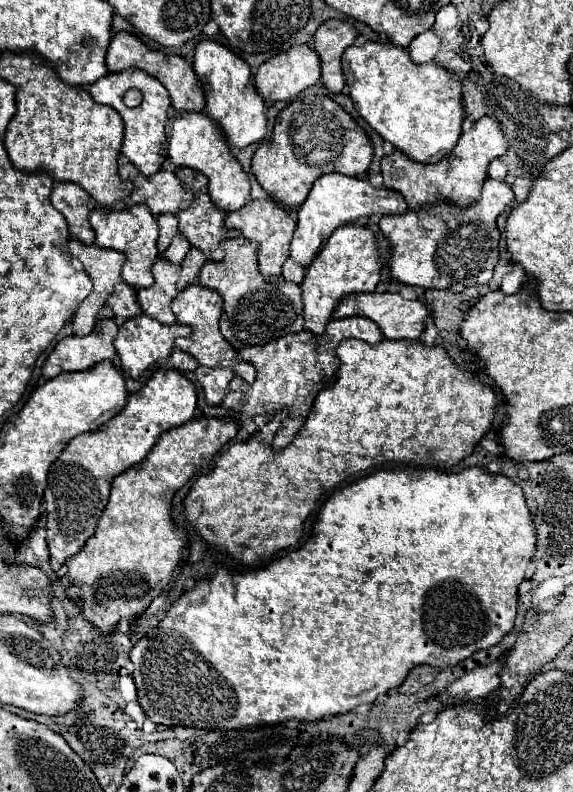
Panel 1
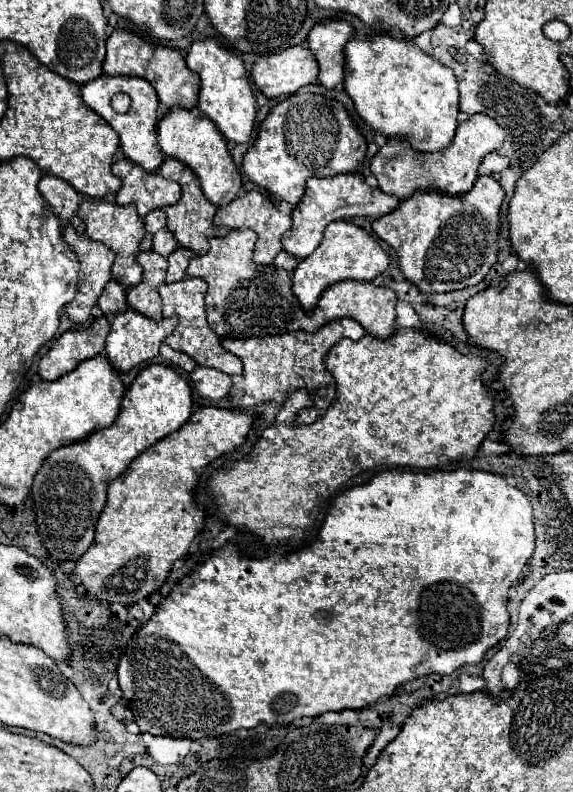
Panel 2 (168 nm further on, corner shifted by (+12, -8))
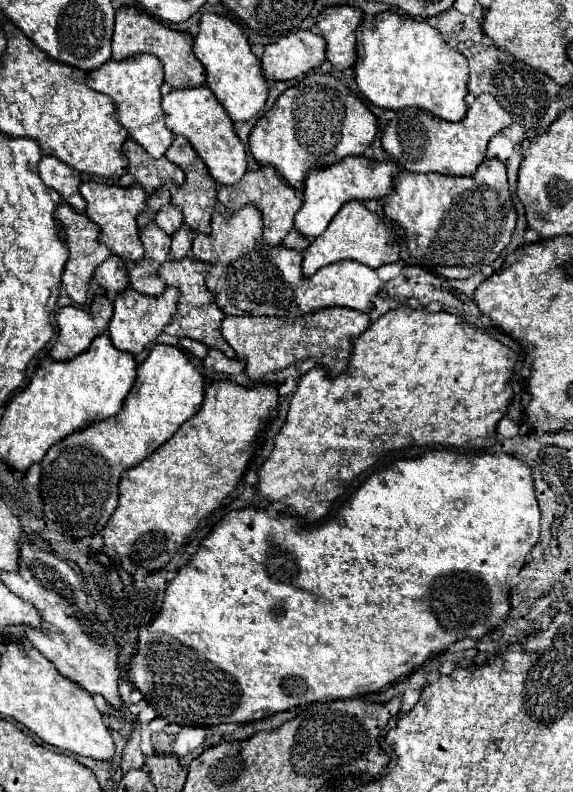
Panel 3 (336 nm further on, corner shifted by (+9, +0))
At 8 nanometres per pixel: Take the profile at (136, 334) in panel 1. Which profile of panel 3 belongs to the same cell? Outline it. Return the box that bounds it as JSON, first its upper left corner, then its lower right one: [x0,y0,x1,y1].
[109,288,179,354]

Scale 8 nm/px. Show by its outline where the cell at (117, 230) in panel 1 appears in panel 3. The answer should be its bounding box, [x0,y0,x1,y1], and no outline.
[79,180,147,262]

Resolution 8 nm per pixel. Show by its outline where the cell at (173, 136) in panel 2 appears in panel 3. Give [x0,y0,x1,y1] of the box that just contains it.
[163,86,247,186]

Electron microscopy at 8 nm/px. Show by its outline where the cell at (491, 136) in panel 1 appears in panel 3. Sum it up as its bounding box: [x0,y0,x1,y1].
[381,94,511,176]

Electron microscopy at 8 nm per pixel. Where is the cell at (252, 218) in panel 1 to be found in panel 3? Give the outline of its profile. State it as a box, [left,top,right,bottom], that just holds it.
[217,168,301,246]

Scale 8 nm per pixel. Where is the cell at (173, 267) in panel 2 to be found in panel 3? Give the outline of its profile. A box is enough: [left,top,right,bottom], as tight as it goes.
[171,224,195,260]

